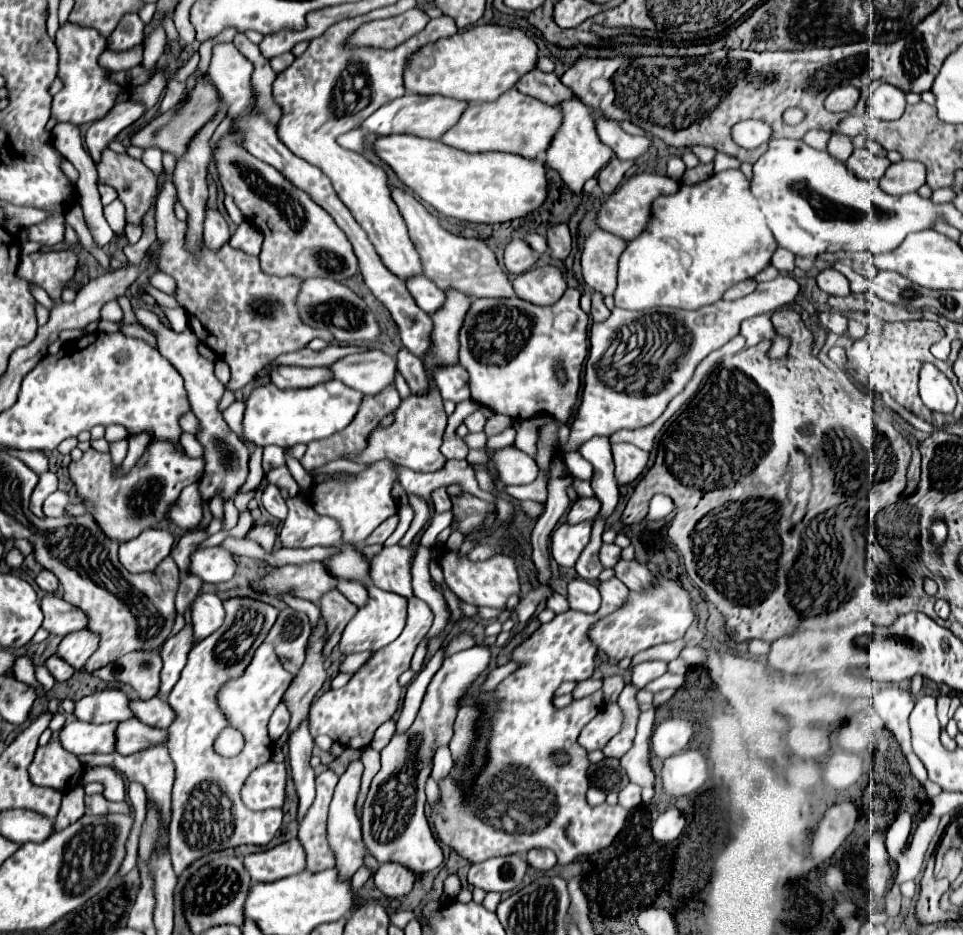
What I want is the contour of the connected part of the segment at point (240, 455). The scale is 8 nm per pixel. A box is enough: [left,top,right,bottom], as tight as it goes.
[134,310,250,502]

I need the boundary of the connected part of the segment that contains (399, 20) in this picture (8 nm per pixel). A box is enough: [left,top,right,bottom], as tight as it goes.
[348,8,428,48]

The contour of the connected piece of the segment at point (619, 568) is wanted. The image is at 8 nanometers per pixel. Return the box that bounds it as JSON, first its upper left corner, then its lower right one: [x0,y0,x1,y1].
[614,558,654,590]

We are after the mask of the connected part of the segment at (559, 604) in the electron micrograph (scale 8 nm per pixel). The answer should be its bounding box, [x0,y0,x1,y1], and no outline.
[546,596,570,614]

